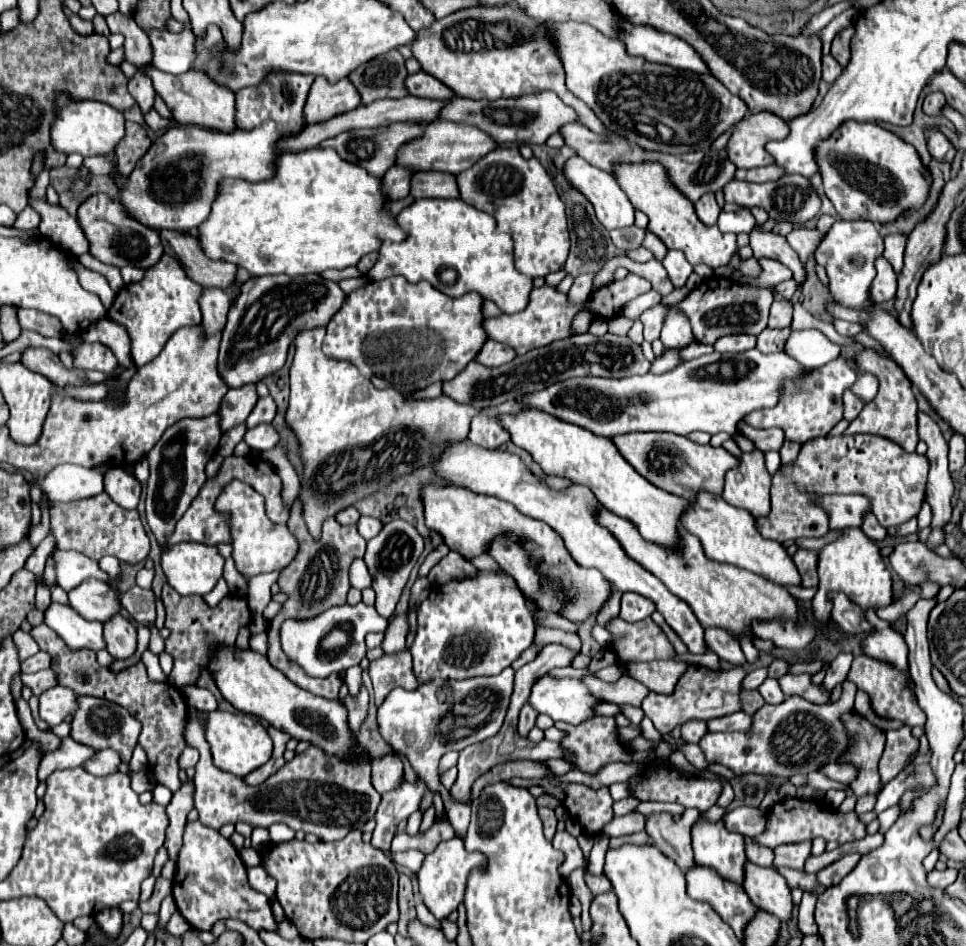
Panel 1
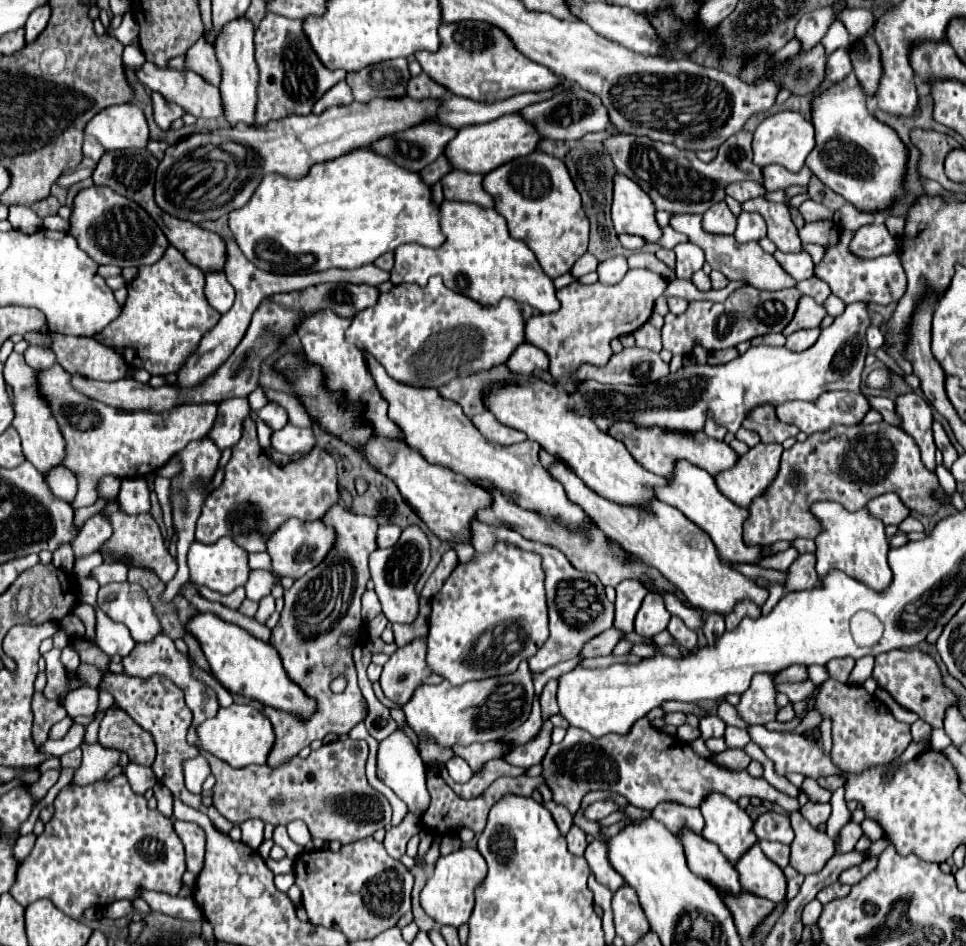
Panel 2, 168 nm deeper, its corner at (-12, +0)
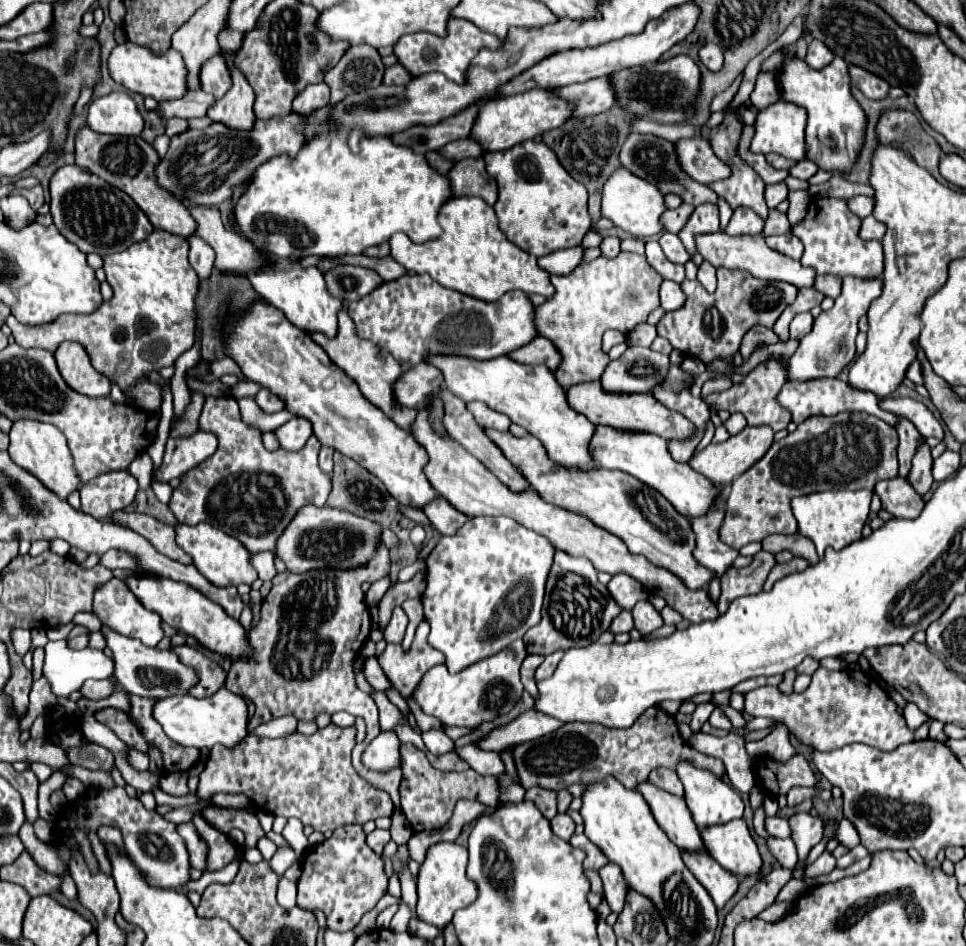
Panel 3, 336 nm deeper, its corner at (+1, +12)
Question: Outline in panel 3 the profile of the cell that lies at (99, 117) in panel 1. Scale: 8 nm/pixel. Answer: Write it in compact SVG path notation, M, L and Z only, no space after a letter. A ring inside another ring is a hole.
M113 91L89 103L87 125L97 133L129 137L143 131L143 117L129 93Z

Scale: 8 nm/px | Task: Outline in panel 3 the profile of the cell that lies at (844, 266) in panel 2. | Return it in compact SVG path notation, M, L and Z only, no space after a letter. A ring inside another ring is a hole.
M819 197L809 201L805 219L793 225L791 233L797 235L805 245L801 263L805 267L815 267L819 275L825 273L839 277L855 275L863 279L879 277L883 275L883 247L879 241L861 239L859 229L861 229L861 219L849 211L845 199Z

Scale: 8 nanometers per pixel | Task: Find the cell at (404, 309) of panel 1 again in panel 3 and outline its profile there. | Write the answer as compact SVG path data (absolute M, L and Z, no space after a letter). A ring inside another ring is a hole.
M405 275L397 281L387 281L383 287L365 295L361 303L349 303L347 313L351 315L357 333L363 339L371 339L375 345L387 349L395 359L417 365L425 355L463 355L471 359L495 359L521 349L531 339L537 337L535 327L535 305L523 291L513 291L503 295L495 303L479 301L475 297L463 295L459 291L449 291L435 283L429 275Z

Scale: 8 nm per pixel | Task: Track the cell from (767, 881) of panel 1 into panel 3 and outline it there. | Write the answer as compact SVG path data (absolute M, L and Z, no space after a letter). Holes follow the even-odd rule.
M743 819L719 827L703 827L699 833L709 855L727 871L739 877L759 873L761 855Z

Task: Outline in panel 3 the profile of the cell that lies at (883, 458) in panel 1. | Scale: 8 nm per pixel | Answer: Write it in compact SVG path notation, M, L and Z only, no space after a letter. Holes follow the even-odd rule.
M839 413L835 417L811 417L803 421L785 439L775 441L767 455L745 471L739 479L731 483L731 493L727 499L727 515L719 529L719 537L729 547L737 551L753 541L763 541L767 535L797 533L797 521L791 513L791 499L797 495L817 493L817 491L839 491L839 489L871 489L881 479L893 479L897 475L897 431L885 421L867 413Z

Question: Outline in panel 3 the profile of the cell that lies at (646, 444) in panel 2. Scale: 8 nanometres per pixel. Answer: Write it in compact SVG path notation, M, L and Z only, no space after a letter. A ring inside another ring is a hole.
M599 379L571 385L567 389L567 401L571 409L575 409L577 413L583 413L595 425L611 425L615 429L627 429L627 431L647 431L647 433L661 435L663 439L685 439L685 435L691 435L691 431L695 431L683 415L663 407L653 395L609 393L603 389Z

